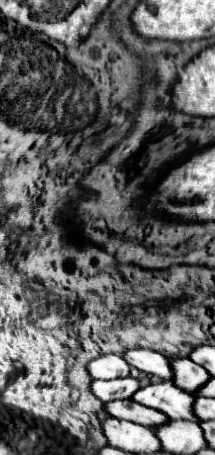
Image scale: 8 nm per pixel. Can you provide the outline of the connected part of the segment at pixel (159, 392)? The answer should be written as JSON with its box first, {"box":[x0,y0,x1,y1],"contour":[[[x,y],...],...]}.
{"box":[133,382,199,422],"contour":[[[159,382],[147,388],[139,388],[133,394],[133,400],[143,406],[161,410],[171,420],[193,420],[193,422],[199,420],[193,412],[195,396],[179,390],[173,382]]]}

